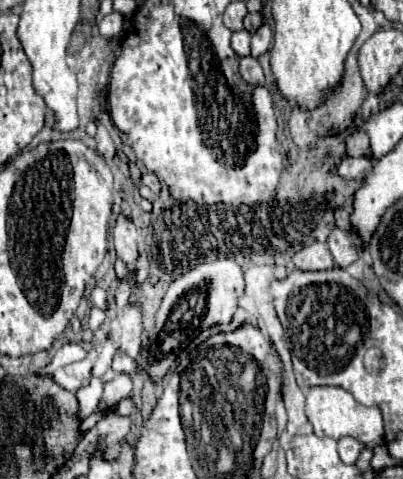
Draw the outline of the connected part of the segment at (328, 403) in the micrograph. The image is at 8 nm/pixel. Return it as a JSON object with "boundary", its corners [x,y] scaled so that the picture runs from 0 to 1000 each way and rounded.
{"boundary":[[[779,806],[764,810],[759,823],[759,868],[779,889],[784,910],[814,910],[844,919],[854,910],[873,910],[893,919],[908,935],[928,935],[953,923],[953,894],[948,894],[948,864],[938,852],[898,848],[878,835],[878,827],[854,810],[829,806]]]}

